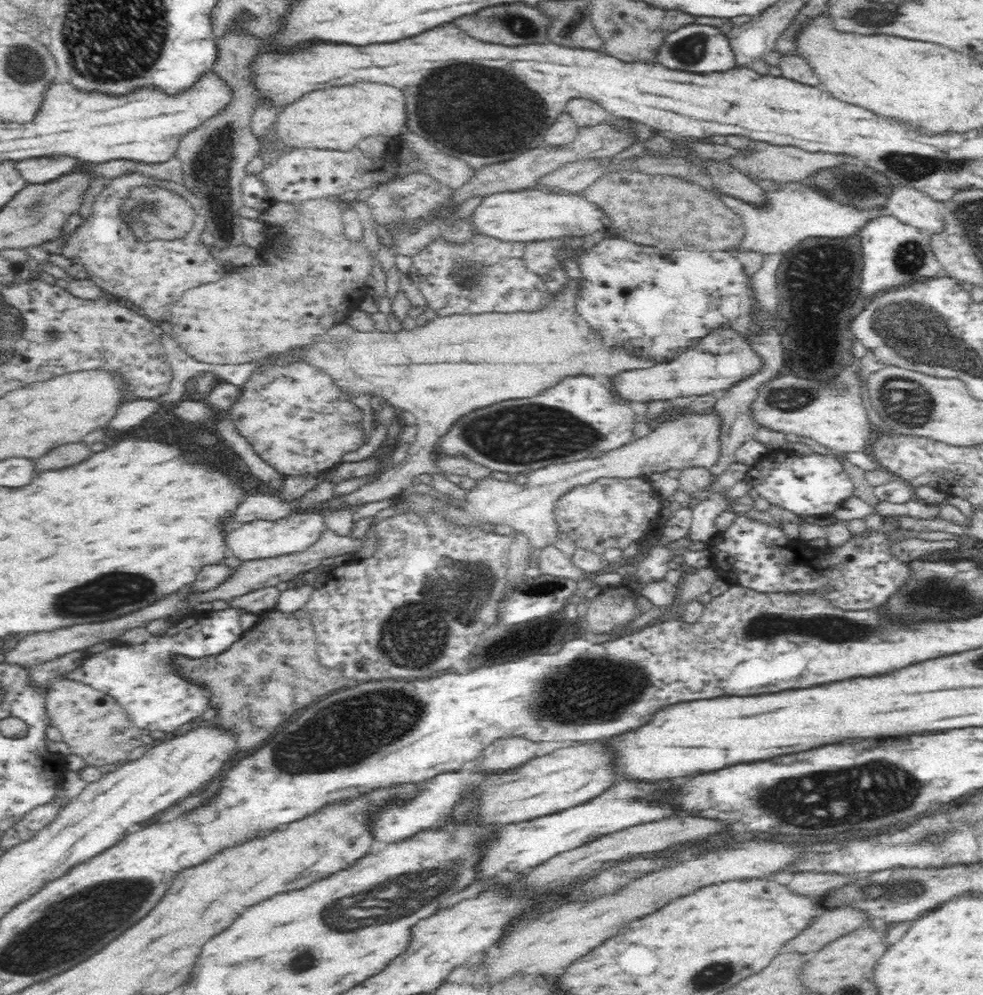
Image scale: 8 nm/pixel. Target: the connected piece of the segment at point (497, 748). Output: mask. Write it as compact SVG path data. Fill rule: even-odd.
M511 735L498 738L483 750L480 772L492 773L492 770L503 772L517 769L533 759L538 754L538 748L540 748L538 742L523 736Z

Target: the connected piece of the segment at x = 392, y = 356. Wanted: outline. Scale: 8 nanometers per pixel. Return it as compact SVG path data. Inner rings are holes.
M581 272L580 277L576 278L576 276L568 276L568 284L564 284L564 288L562 290L558 290L558 292L550 293L550 301L547 304L546 308L542 308L540 312L512 312L512 313L483 313L482 315L452 315L449 318L446 316L436 316L434 322L429 322L428 324L424 324L424 326L417 326L416 330L404 330L404 332L374 332L374 331L359 331L353 329L348 323L347 324L339 324L336 325L334 328L331 328L326 336L323 336L319 341L318 344L314 344L314 346L310 346L308 350L304 350L302 352L302 356L296 356L296 358L292 358L292 362L300 362L302 358L304 358L304 362L310 362L310 364L314 364L314 366L318 366L318 368L324 368L324 372L334 380L334 384L342 390L342 394L348 394L348 396L358 396L358 394L366 394L366 396L378 396L378 398L384 398L384 402L386 404L390 404L390 406L394 406L394 408L398 408L398 410L406 410L406 412L412 412L412 414L416 414L416 417L419 420L419 429L417 431L417 435L415 436L415 442L412 444L407 458L402 461L401 463L395 464L389 469L383 469L381 472L378 473L376 479L372 482L367 483L366 485L362 485L360 488L356 489L355 491L340 495L339 497L333 497L330 500L320 504L318 506L318 510L327 512L334 509L342 509L344 507L354 507L357 508L364 504L370 504L370 502L382 502L389 501L393 497L400 495L404 490L411 490L412 478L414 476L418 476L418 474L427 473L436 473L445 478L449 481L454 482L462 489L471 490L477 484L477 480L474 478L468 478L468 476L458 476L458 474L446 474L446 472L442 472L440 468L436 469L436 465L434 465L434 457L436 456L436 448L439 445L440 440L443 436L451 429L451 426L454 423L457 423L463 416L469 415L470 412L474 412L474 410L478 410L478 408L486 408L486 406L492 406L492 404L498 404L498 402L504 402L504 400L516 400L516 398L532 398L532 396L538 396L542 394L542 390L546 390L546 388L552 388L552 386L556 386L558 382L562 382L564 378L568 377L577 377L577 376L590 376L596 378L602 378L602 381L607 381L608 378L613 378L616 372L620 372L620 370L634 370L634 368L650 368L650 366L654 366L654 364L660 364L662 360L642 360L640 356L636 356L632 350L624 350L624 348L616 348L616 354L614 356L606 356L606 352L610 352L610 350L606 350L606 346L602 346L602 344L594 344L592 342L592 336L588 336L588 326L586 326L586 322L582 320L582 316L576 312L576 300L581 296ZM454 318L456 320L460 320L460 324L456 326L456 330L452 328L452 330L448 330L448 322L454 322Z

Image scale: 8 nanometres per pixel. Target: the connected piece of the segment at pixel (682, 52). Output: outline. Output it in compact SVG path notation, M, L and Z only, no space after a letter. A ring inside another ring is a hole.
M694 23L686 25L665 37L663 44L657 51L656 59L652 60L650 64L660 64L664 68L680 72L711 75L734 69L735 62L734 53L732 53L727 36L720 32L719 28Z

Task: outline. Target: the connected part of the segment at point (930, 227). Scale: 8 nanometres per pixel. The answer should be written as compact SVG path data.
M892 184L892 196L887 206L898 221L914 226L929 237L944 228L944 216L940 215L940 203L912 187Z

